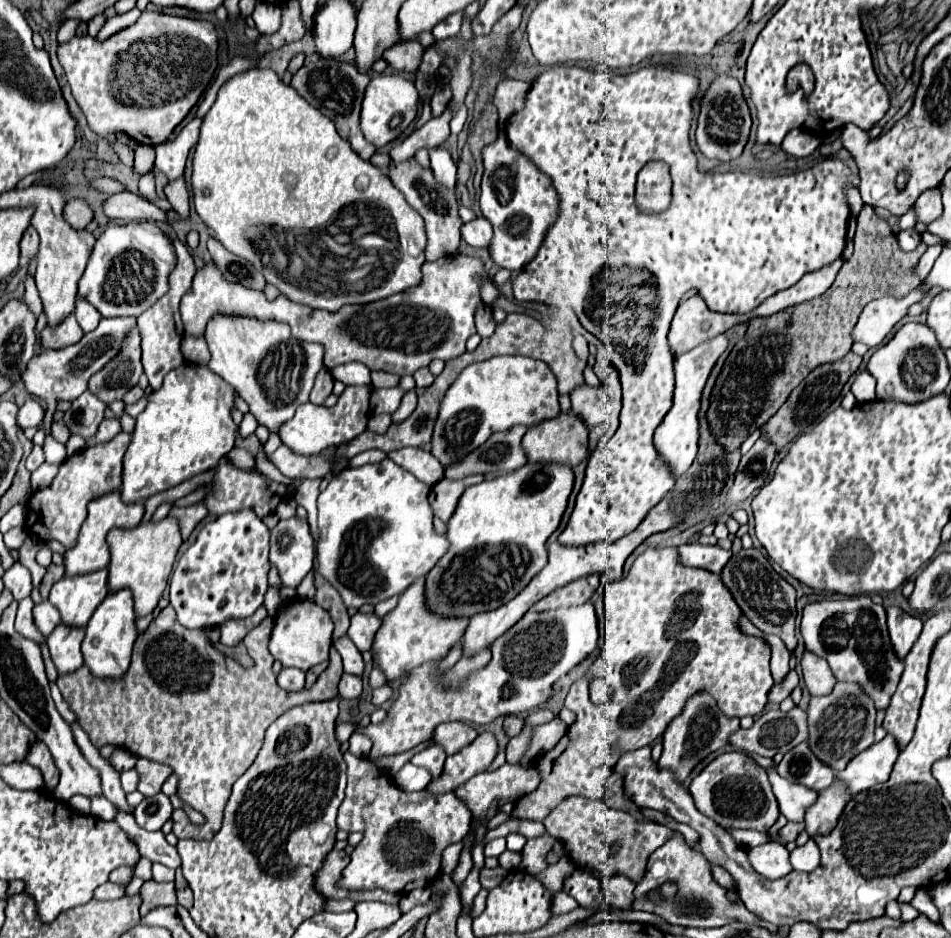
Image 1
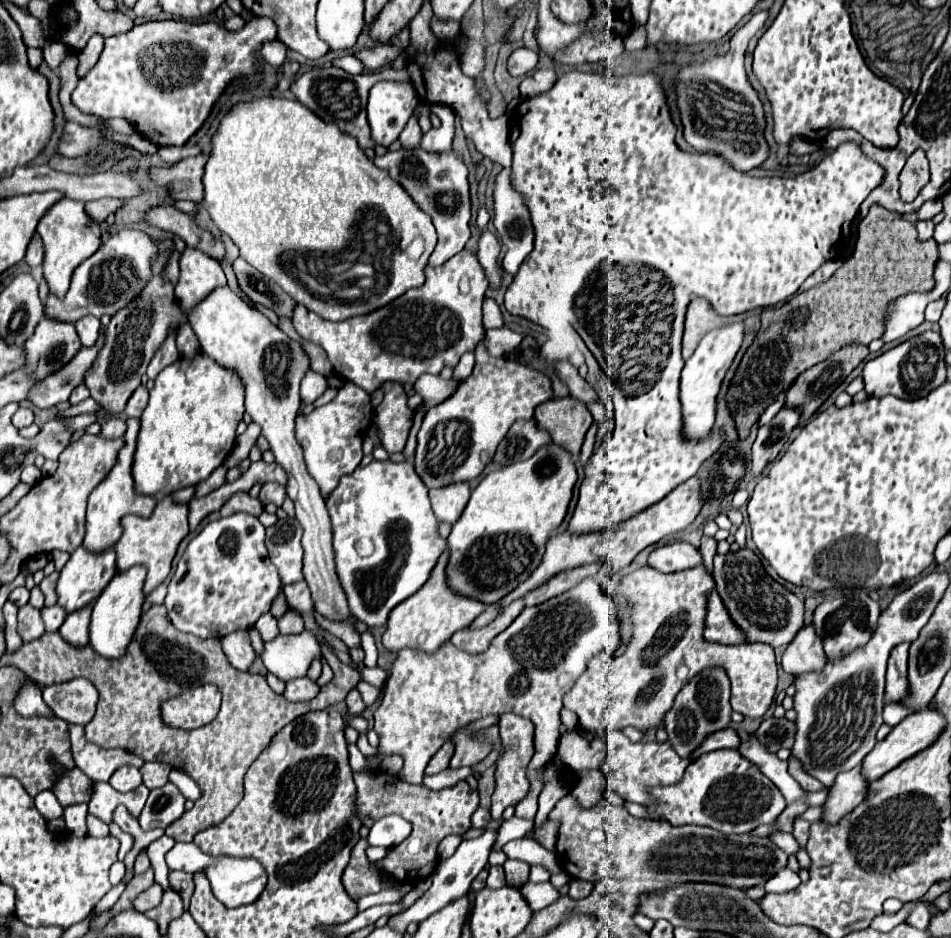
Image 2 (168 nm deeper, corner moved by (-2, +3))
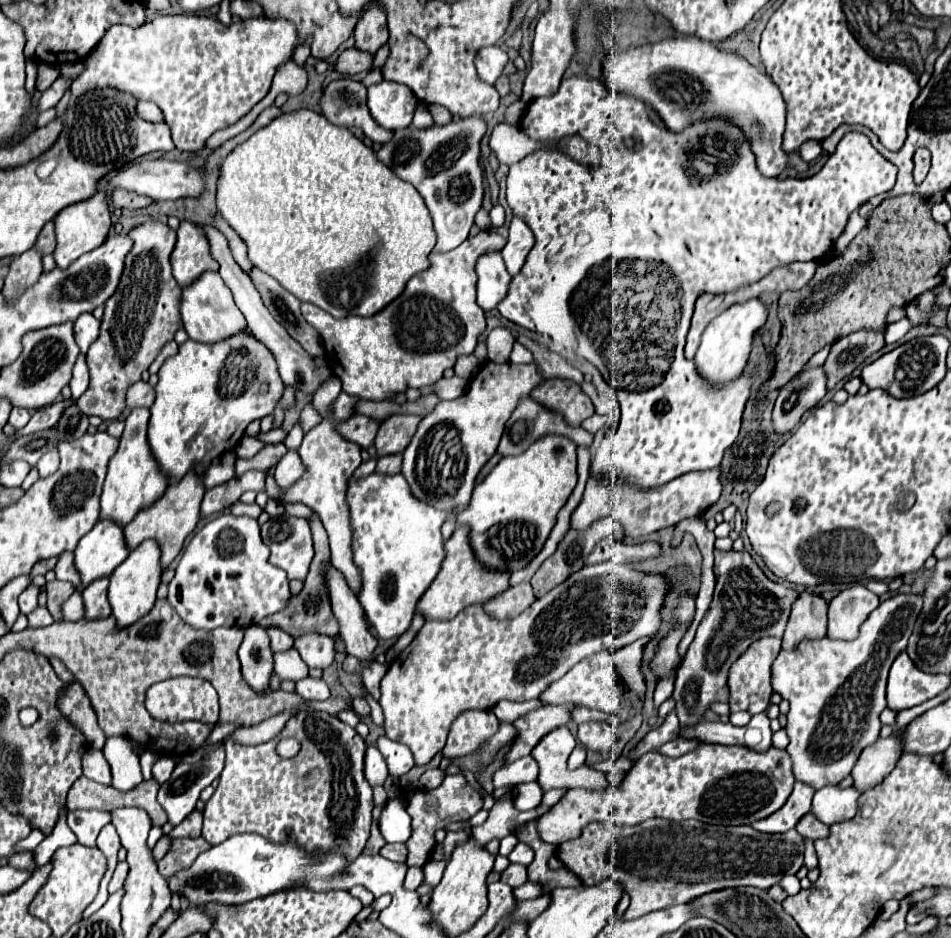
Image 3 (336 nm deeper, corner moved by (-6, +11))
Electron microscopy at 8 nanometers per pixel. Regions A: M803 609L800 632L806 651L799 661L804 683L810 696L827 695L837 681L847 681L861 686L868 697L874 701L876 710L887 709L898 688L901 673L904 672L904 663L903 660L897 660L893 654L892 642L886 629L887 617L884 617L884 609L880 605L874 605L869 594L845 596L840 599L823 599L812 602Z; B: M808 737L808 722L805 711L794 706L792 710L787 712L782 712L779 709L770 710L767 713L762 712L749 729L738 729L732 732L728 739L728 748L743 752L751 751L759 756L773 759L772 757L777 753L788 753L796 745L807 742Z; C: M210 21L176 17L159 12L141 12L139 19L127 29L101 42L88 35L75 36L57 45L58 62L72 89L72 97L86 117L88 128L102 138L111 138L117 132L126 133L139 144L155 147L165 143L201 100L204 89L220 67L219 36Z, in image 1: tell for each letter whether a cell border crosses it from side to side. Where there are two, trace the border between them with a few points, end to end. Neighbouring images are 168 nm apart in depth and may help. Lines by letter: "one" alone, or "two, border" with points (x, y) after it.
A: two, border (806, 650), (810, 650), (820, 656), (827, 663), (837, 680)
B: one
C: one

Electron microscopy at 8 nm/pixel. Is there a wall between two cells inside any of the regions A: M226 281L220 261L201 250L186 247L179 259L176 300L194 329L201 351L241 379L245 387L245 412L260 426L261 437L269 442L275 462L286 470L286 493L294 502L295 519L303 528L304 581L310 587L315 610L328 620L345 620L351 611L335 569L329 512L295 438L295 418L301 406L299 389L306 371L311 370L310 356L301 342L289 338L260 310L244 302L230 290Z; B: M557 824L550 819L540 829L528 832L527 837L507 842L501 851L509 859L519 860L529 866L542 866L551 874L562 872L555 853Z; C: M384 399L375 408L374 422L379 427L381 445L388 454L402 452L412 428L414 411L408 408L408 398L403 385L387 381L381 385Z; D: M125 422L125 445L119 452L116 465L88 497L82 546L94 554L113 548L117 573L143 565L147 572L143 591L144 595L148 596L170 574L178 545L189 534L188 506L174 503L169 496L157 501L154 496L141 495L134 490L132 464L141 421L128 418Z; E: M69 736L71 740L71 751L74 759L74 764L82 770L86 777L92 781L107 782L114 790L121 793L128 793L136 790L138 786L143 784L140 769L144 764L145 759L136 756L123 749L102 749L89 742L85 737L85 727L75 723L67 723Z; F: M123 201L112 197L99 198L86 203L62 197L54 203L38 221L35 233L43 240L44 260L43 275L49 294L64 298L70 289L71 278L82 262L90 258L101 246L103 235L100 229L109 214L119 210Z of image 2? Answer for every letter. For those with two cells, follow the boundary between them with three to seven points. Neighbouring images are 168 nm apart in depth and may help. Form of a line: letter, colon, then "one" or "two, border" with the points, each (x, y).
A: two, border (226, 286), (218, 286), (213, 289), (188, 315)
B: two, border (527, 837), (532, 837), (554, 851)
C: one
D: two, border (157, 501), (147, 516), (127, 514), (120, 520), (121, 533), (113, 547)
E: two, border (138, 769), (129, 764), (121, 765), (110, 776), (109, 781)
F: two, border (85, 203), (85, 213), (101, 226)

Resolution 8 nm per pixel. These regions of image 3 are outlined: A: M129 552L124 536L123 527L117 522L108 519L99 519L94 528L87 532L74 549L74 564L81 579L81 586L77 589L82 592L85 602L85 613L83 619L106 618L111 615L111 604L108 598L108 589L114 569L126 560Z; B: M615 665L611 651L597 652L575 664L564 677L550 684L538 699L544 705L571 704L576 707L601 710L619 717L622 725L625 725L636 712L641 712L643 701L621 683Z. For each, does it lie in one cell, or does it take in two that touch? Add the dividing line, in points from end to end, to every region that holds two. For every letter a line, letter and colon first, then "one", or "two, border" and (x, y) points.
A: two, border (108, 577), (94, 579), (82, 592)
B: one

